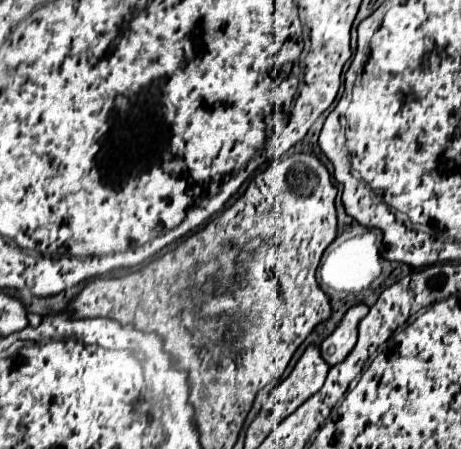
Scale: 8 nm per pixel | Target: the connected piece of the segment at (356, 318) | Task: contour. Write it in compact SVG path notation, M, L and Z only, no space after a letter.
M354 305L346 311L344 319L340 321L340 325L336 327L336 331L324 339L324 343L320 345L320 355L322 359L326 359L328 367L334 367L338 363L342 363L342 359L346 359L346 355L354 349L356 345L356 337L358 337L358 323L368 315L368 307L366 305Z

